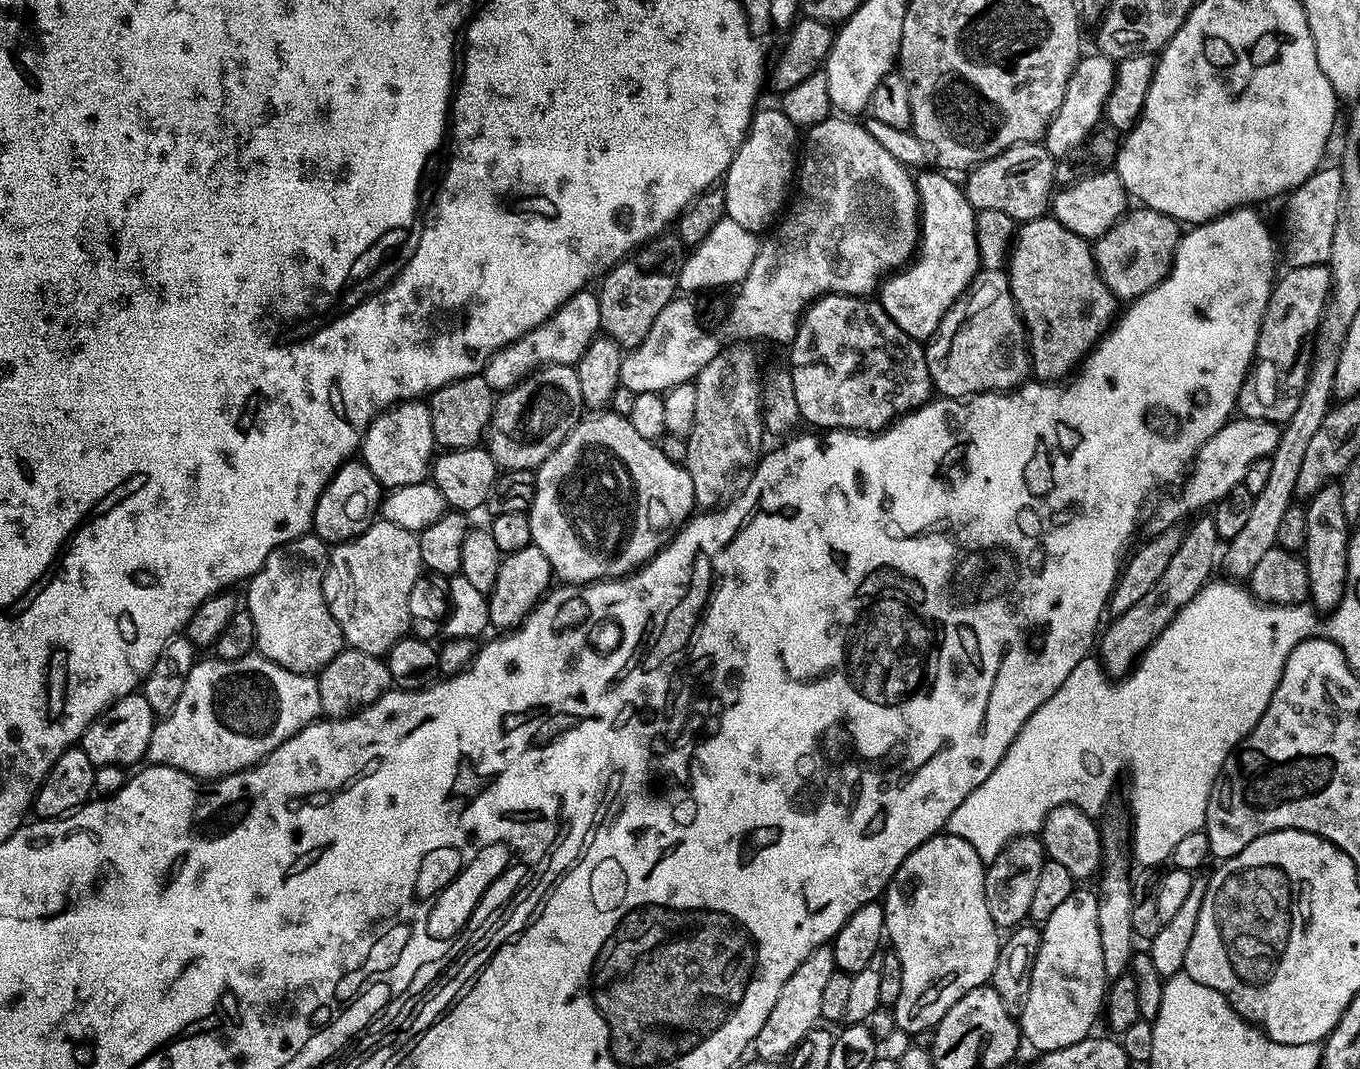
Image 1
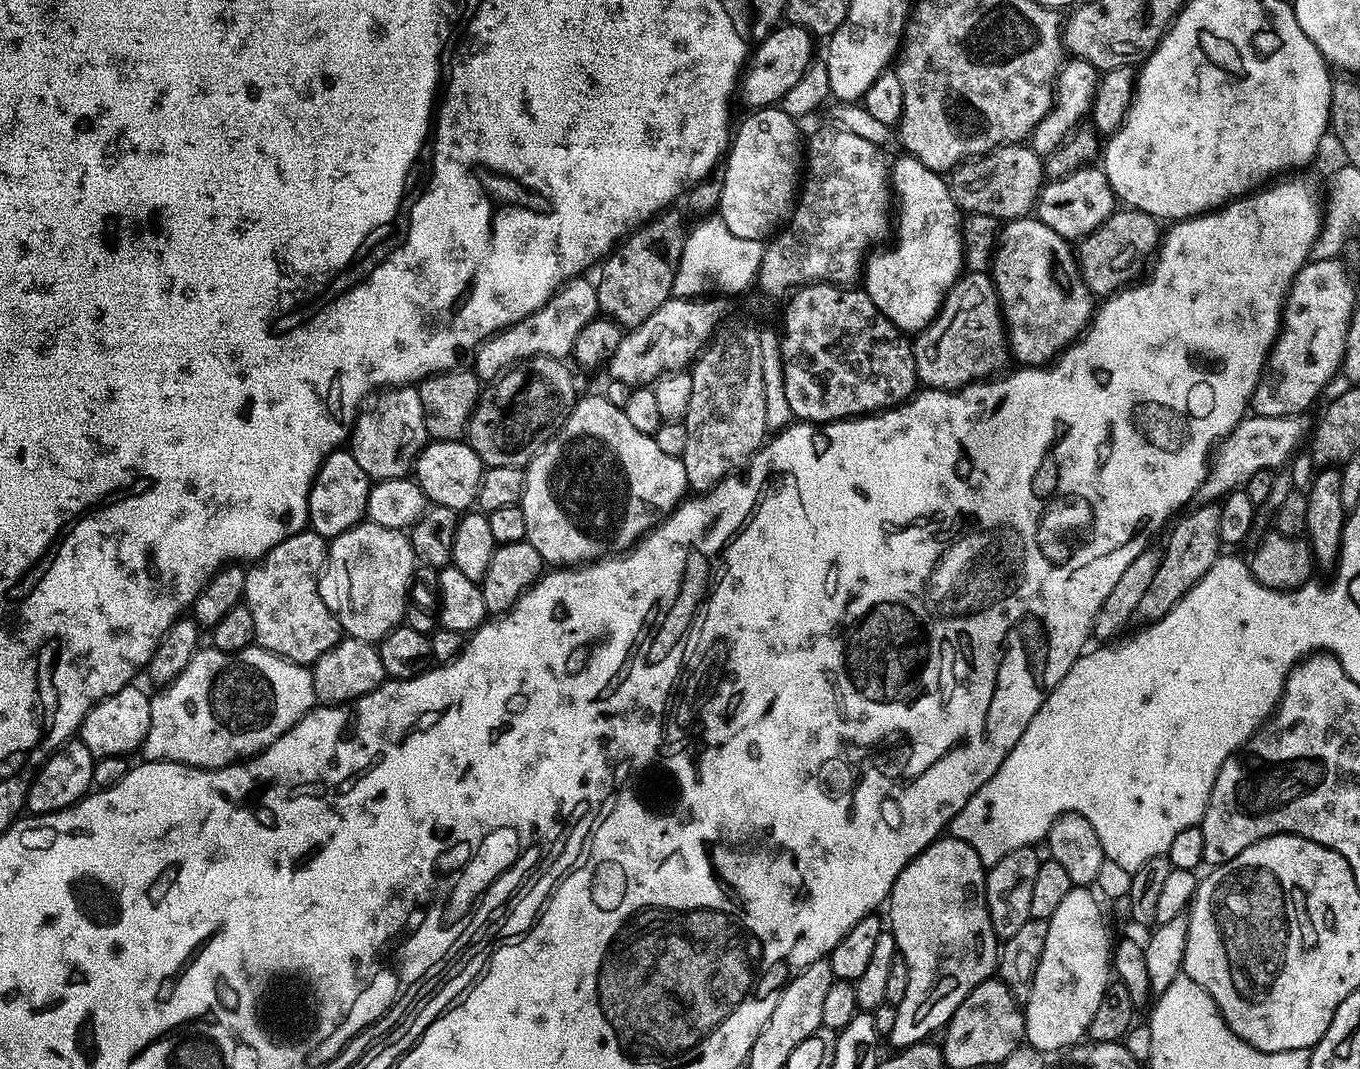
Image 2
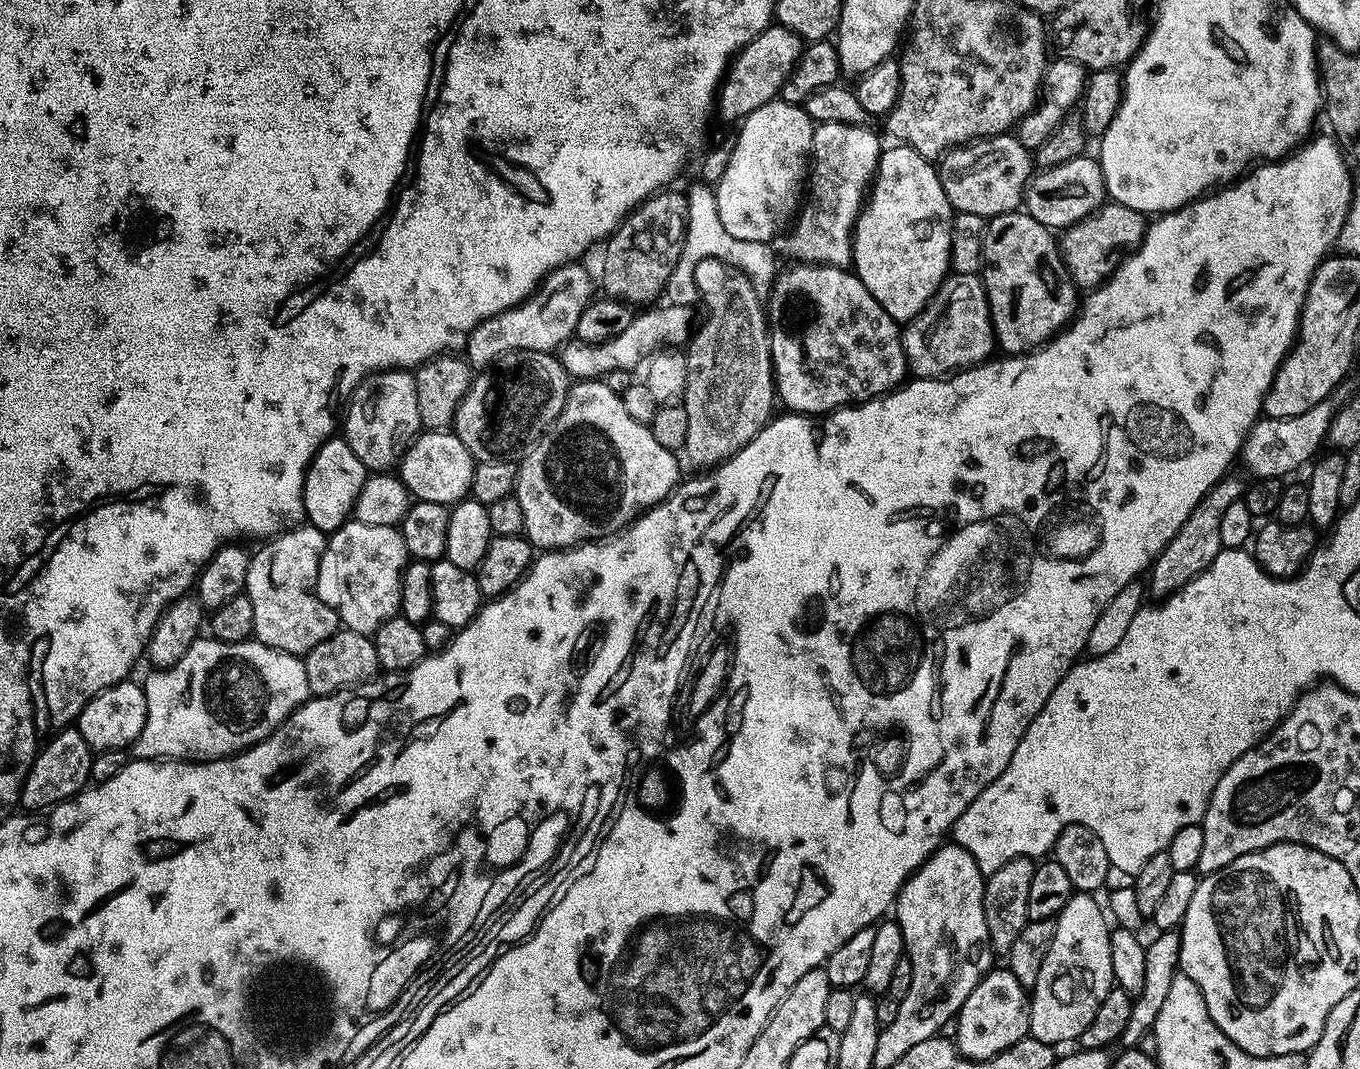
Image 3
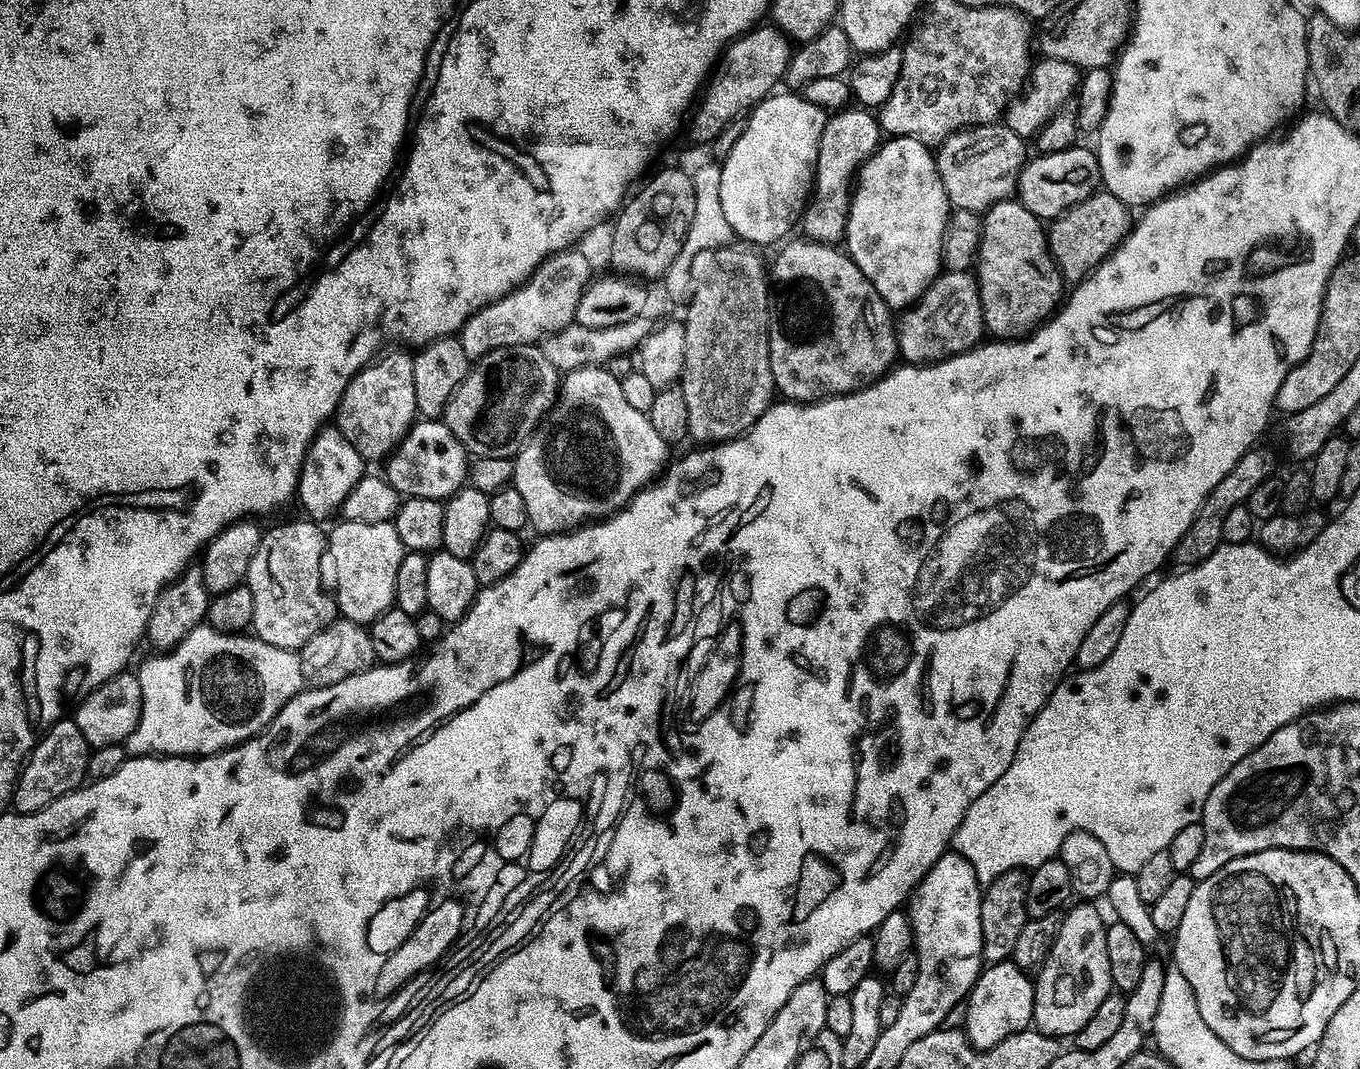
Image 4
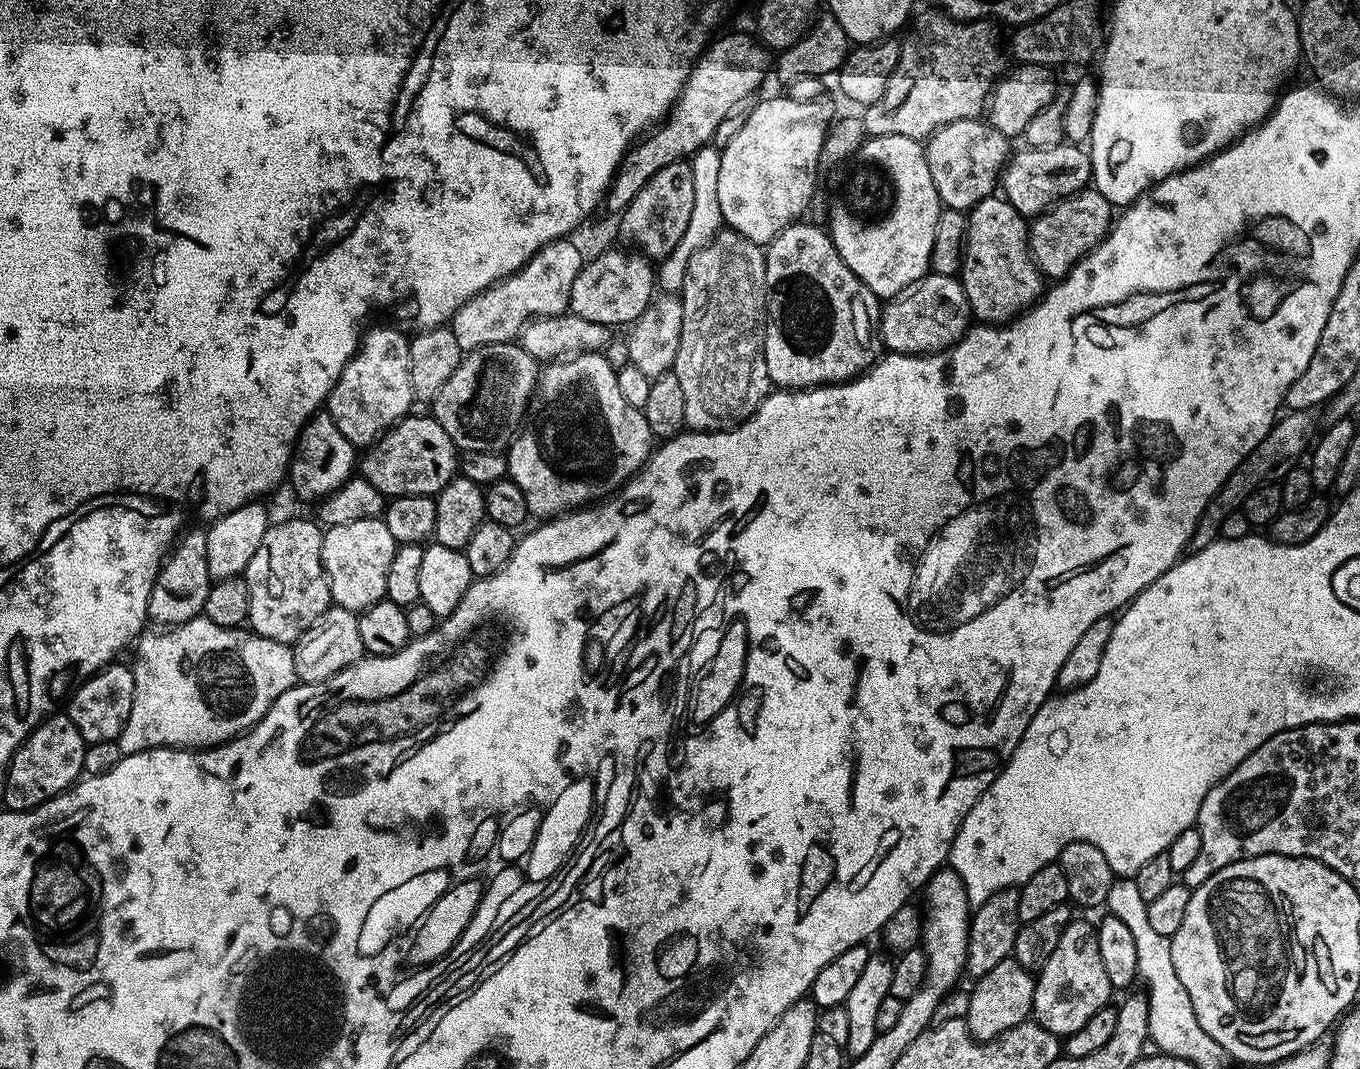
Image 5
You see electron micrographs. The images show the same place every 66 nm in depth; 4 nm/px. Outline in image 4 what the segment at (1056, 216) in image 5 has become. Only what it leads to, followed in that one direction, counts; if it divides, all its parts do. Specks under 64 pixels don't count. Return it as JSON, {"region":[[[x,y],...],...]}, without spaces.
{"region":[[[1100,190],[1089,196],[1084,203],[1077,204],[1067,214],[1059,217],[1054,224],[1056,241],[1053,239],[1050,244],[1052,259],[1058,265],[1059,271],[1067,279],[1069,276],[1070,279],[1079,281],[1080,268],[1088,270],[1098,264],[1129,231],[1128,212],[1129,209],[1117,196],[1110,195],[1107,190]]]}

